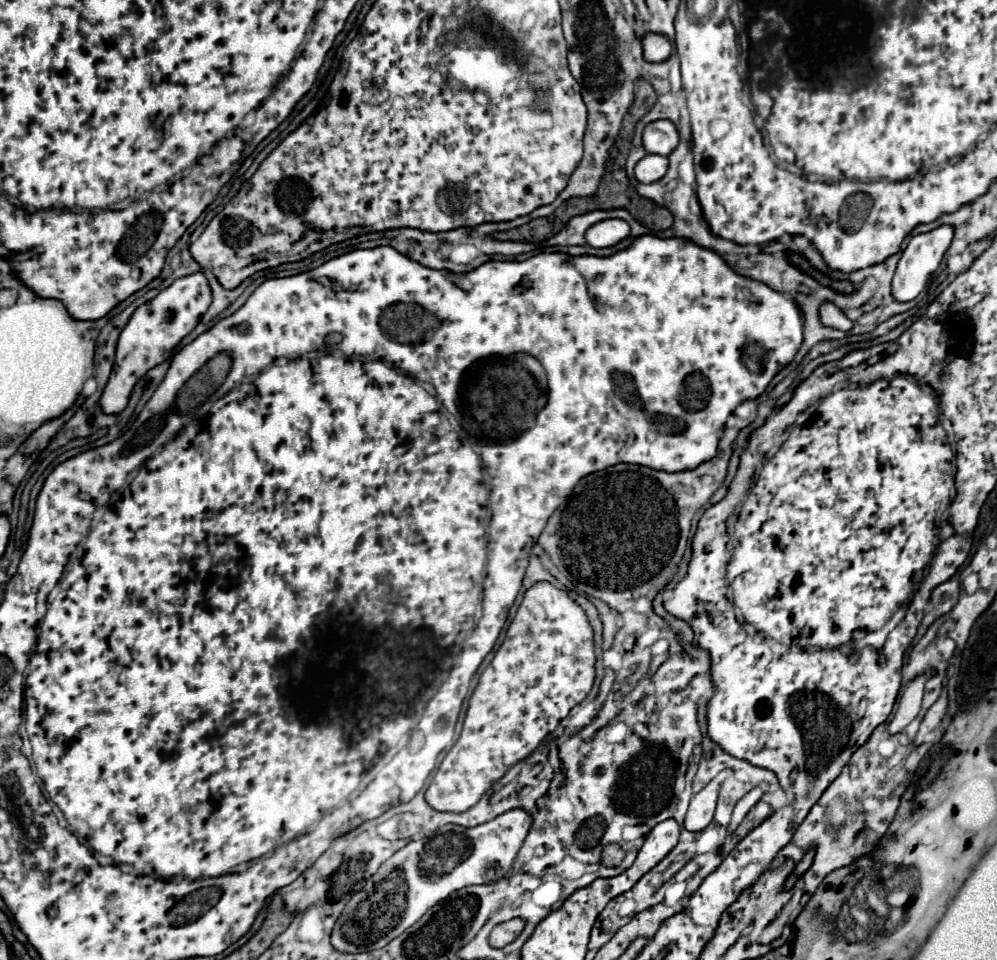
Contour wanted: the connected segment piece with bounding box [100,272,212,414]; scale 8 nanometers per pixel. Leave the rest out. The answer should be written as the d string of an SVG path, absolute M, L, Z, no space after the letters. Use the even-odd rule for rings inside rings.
M194 272L194 274L174 280L154 300L150 300L134 310L128 324L120 332L114 372L100 396L100 408L104 414L120 414L126 408L134 384L150 368L162 364L164 360L168 360L172 356L172 352L180 344L180 340L196 328L196 324L200 322L200 316L208 310L210 302L212 302L212 292L210 292L206 276L202 272Z

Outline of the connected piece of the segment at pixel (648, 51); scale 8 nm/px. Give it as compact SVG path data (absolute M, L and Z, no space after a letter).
M646 34L644 36L644 58L648 62L664 62L672 52L672 46L662 34Z

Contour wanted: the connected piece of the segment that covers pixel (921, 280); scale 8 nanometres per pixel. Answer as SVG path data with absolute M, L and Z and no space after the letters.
M942 226L934 232L912 236L892 280L892 298L896 302L910 302L926 288L950 242L952 232L942 232Z

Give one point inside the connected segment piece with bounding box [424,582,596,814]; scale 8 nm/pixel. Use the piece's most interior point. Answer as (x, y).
(545, 666)

